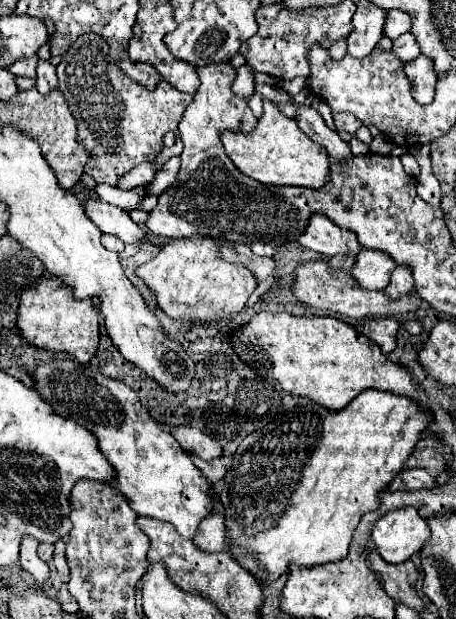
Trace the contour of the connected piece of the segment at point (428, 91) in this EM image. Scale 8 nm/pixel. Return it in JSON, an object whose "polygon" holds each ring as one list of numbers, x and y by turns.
{"polygon":[[419,55,411,63,407,63,407,75,413,83,413,97,419,105,429,105,435,95,437,73,433,59,427,55]]}

